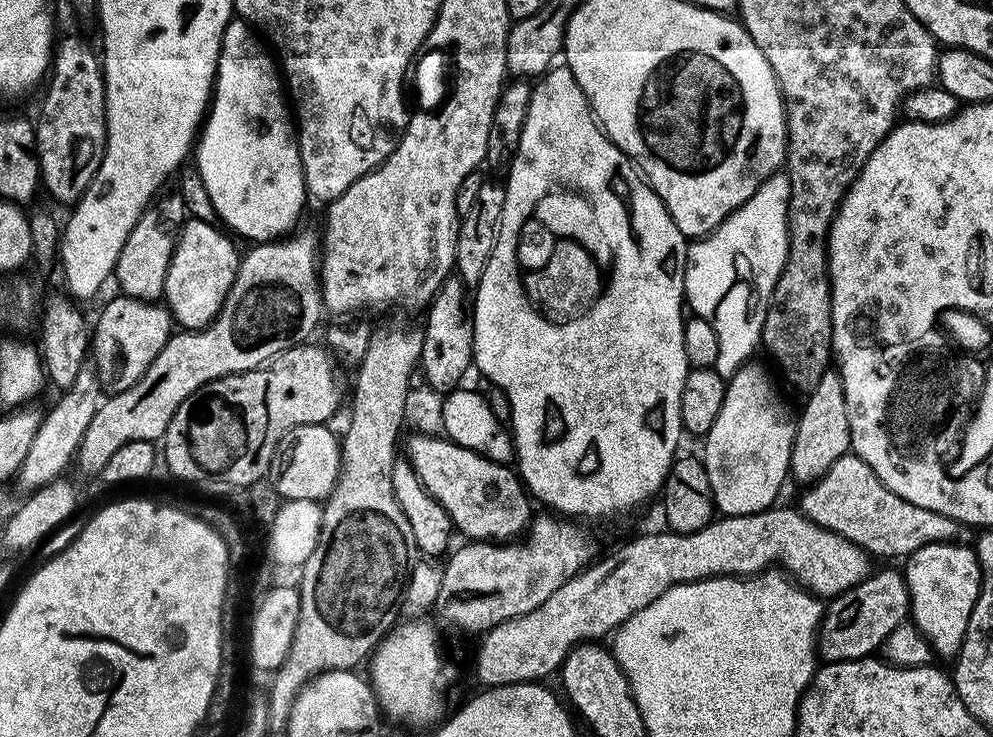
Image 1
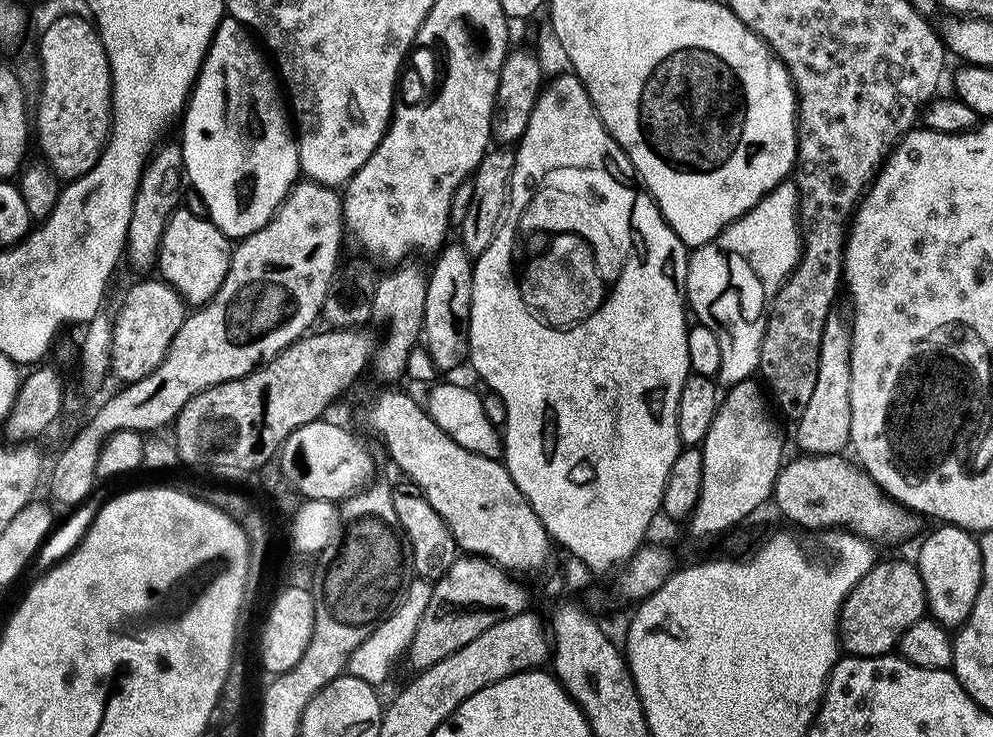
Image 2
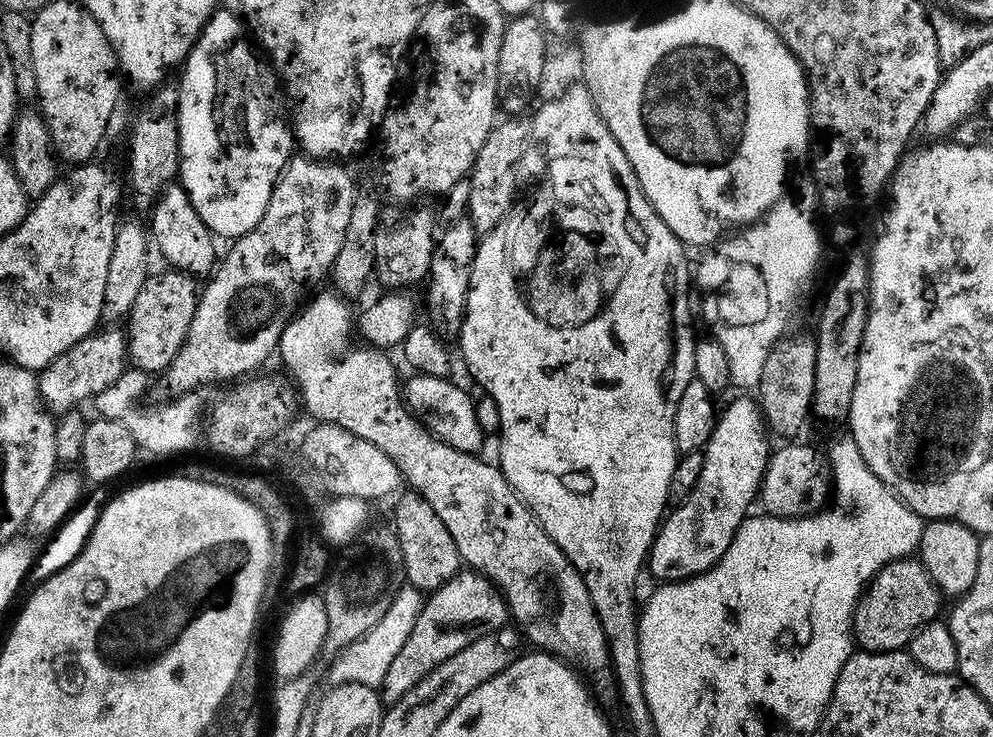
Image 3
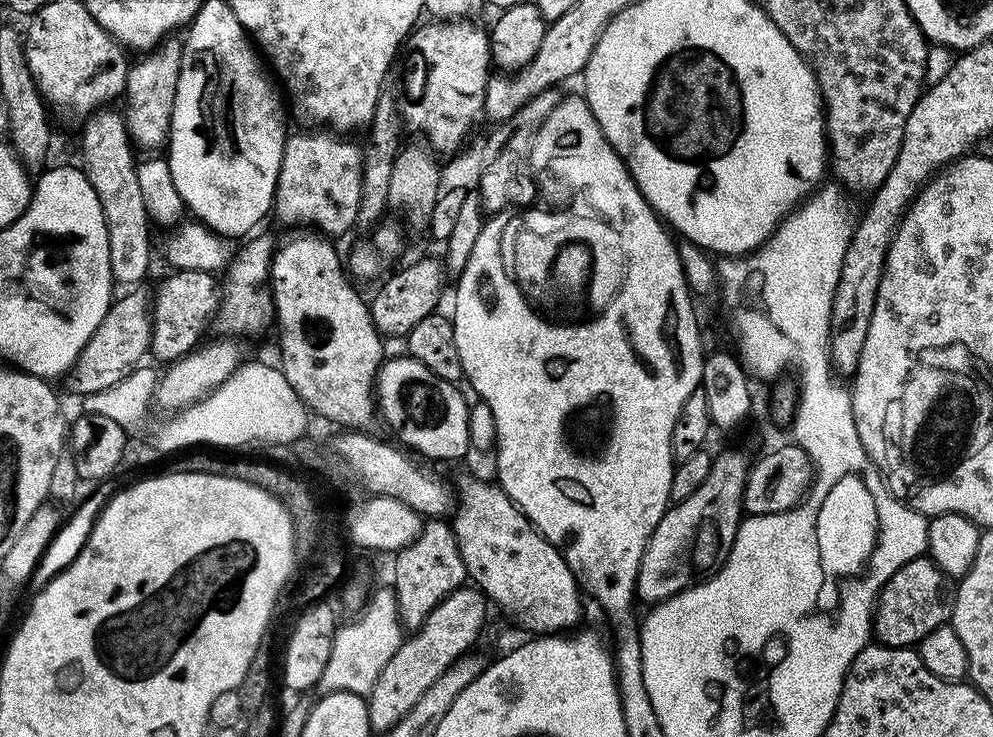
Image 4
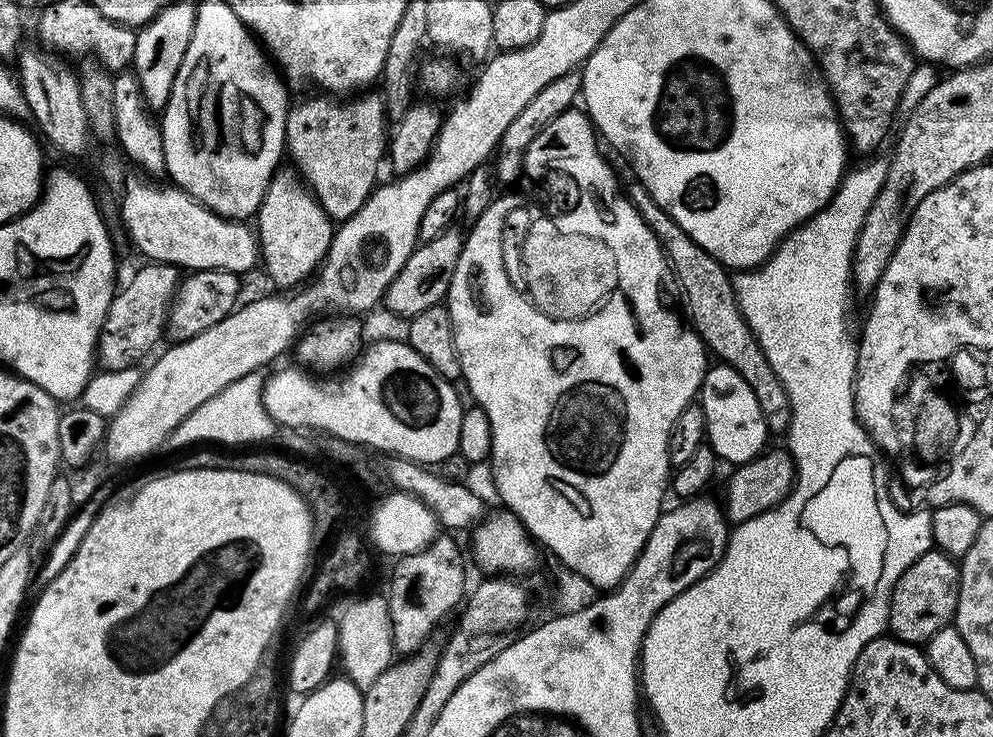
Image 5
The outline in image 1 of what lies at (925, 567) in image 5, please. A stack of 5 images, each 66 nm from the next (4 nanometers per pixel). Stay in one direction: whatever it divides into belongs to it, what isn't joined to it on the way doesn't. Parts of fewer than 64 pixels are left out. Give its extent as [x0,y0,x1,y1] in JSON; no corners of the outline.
[818,567,909,662]

